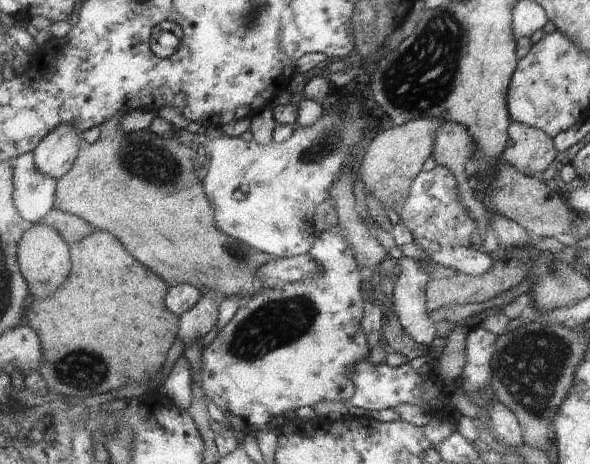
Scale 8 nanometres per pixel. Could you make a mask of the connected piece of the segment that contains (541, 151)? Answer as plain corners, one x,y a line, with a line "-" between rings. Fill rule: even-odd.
512,122
509,128
510,142
504,159
525,175
543,173
551,167
557,157
554,138
542,129

